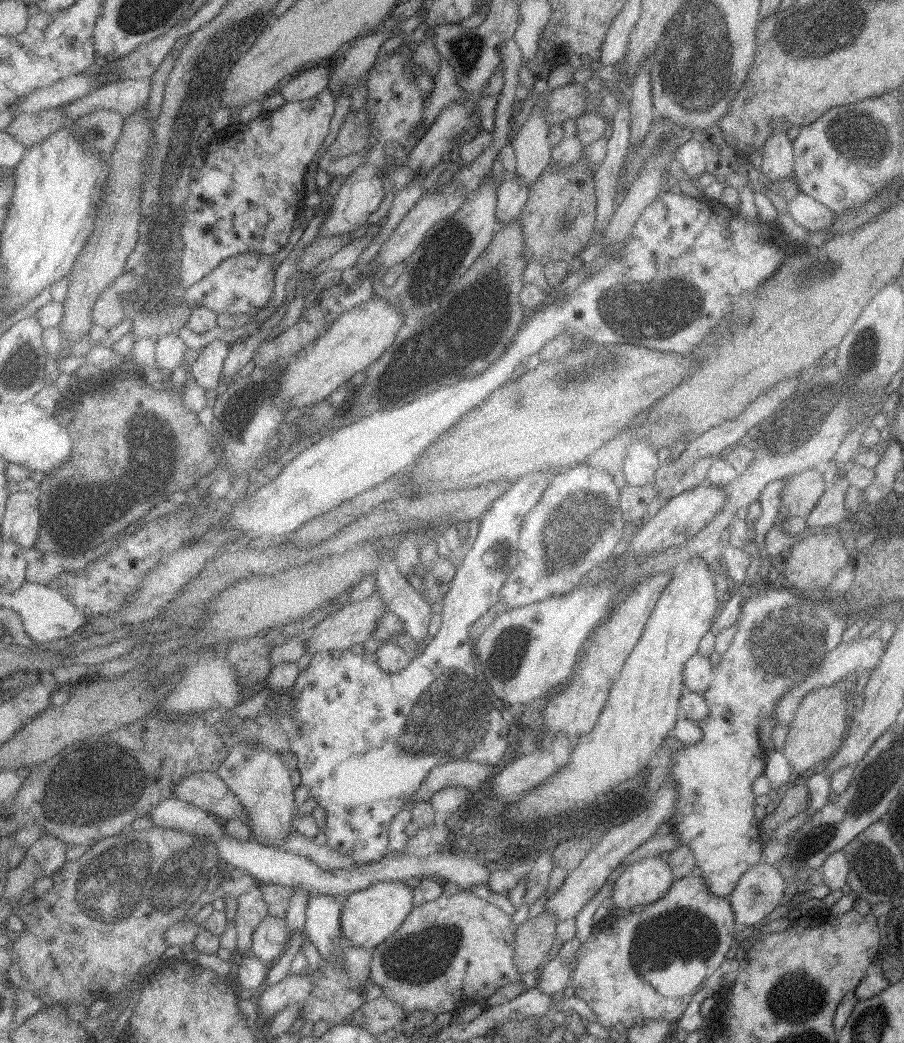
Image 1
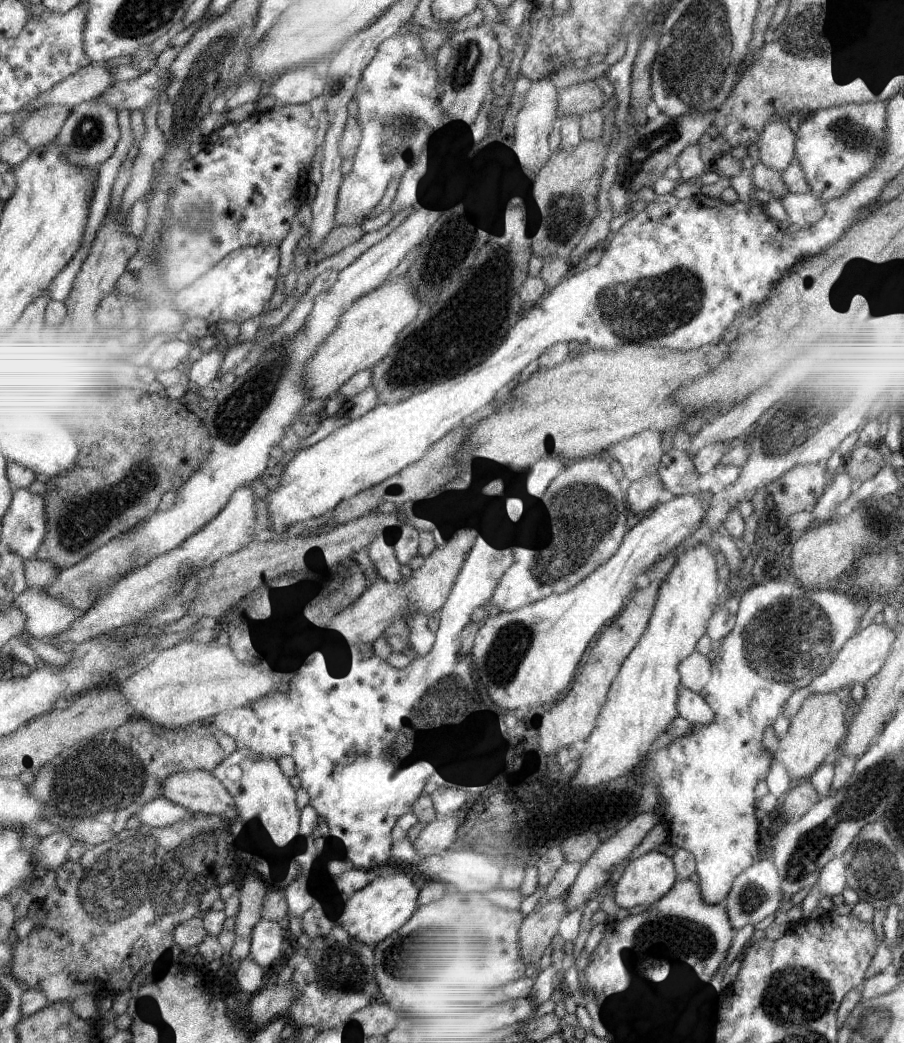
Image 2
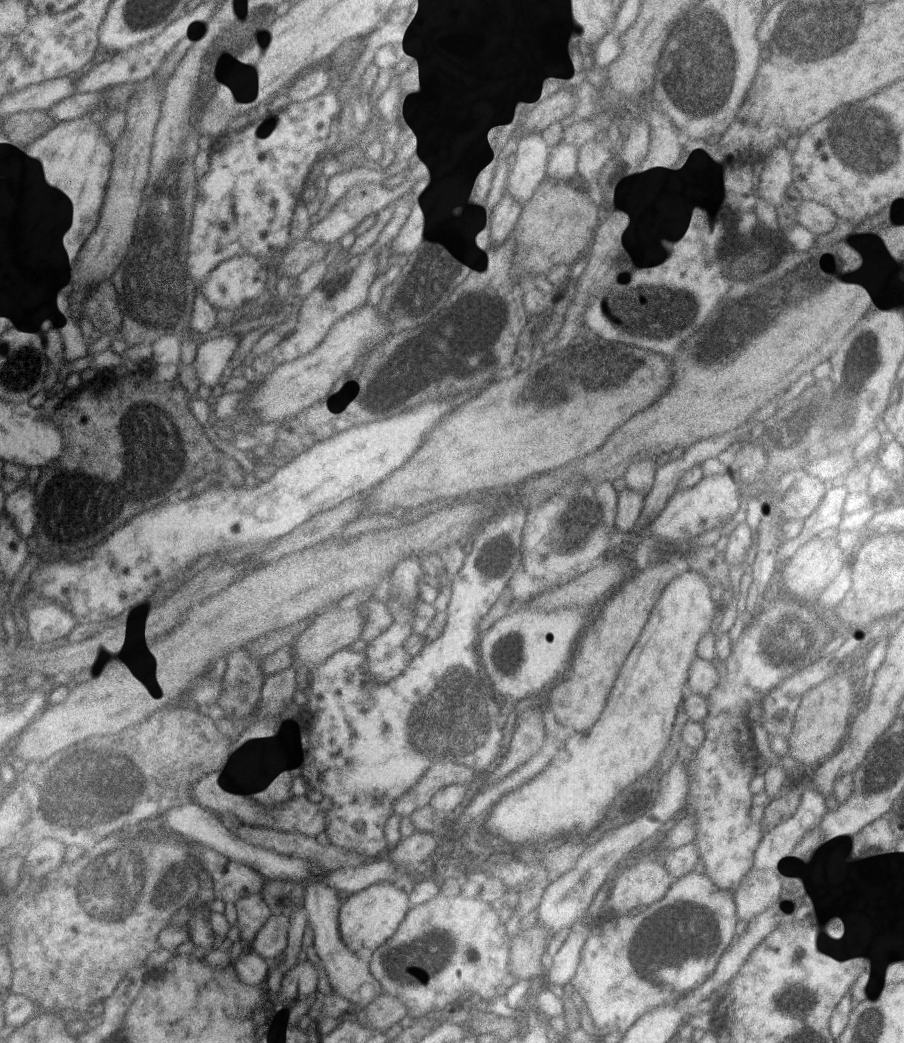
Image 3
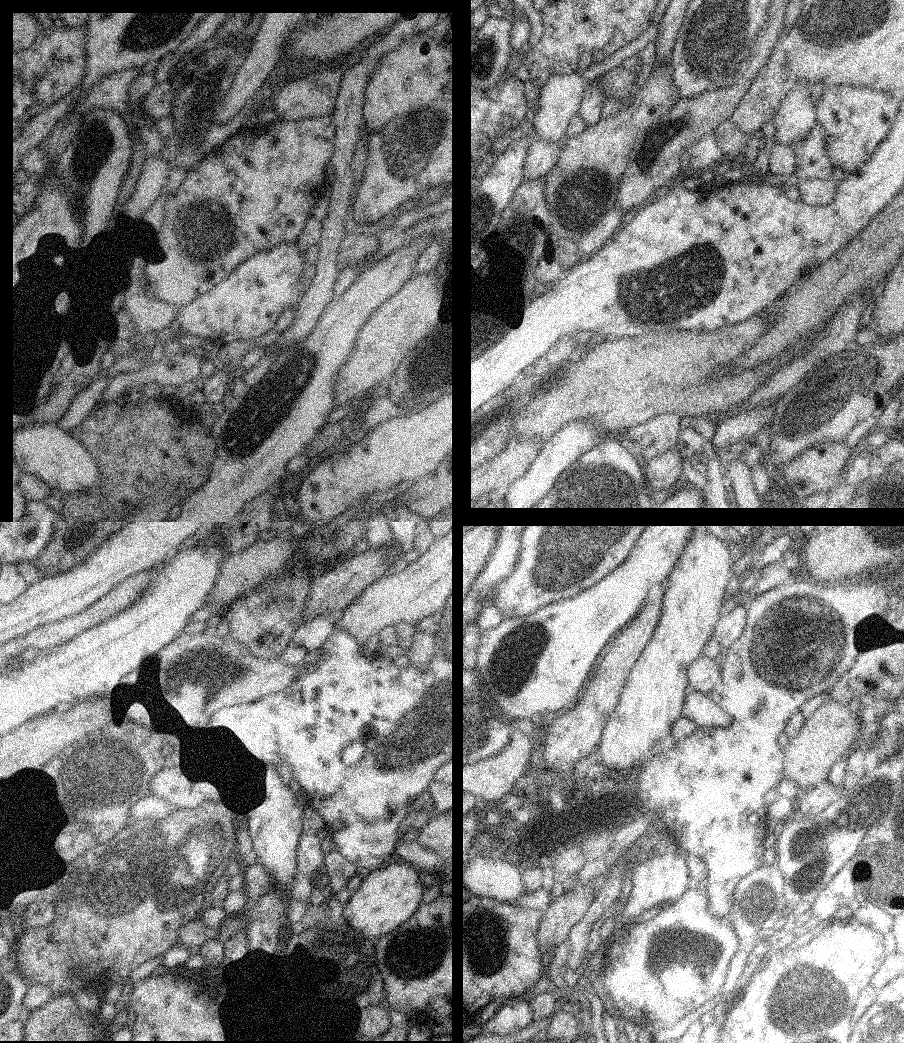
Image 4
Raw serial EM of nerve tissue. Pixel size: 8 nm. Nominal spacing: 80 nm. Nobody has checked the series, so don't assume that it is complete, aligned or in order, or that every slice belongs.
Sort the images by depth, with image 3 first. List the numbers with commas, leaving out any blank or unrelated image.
3, 1, 2, 4

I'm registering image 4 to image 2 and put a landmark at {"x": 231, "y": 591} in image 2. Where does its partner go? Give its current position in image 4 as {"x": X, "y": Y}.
{"x": 230, "y": 589}

